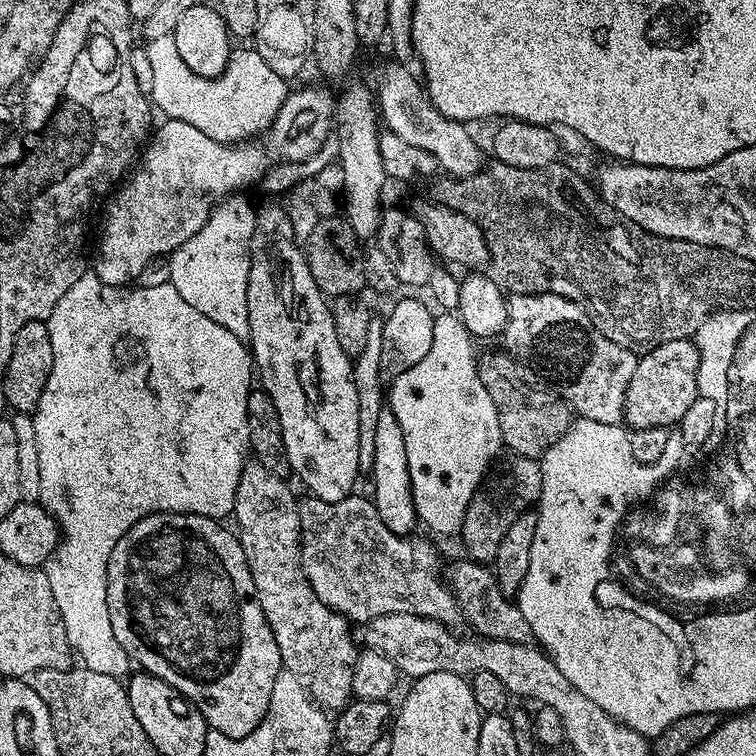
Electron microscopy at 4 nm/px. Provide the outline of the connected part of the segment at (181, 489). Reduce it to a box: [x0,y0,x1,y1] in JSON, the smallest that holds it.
[31,270,254,678]

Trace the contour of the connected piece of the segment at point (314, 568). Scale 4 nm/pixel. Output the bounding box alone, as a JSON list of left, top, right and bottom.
[300,494,462,626]

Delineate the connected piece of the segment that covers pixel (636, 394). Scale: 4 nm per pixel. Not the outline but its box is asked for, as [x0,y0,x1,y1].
[623,339,700,429]

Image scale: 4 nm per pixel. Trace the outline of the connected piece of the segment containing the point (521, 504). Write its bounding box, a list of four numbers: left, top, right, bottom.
[459,456,542,562]

